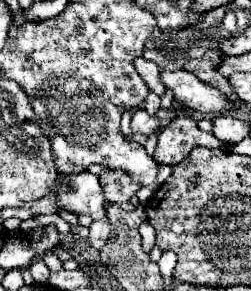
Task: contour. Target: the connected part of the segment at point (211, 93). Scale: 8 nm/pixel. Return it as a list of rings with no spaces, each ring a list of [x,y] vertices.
[[[160,71],[160,79],[166,89],[174,91],[178,105],[200,113],[224,113],[230,111],[230,101],[214,87],[202,83],[188,71]]]

